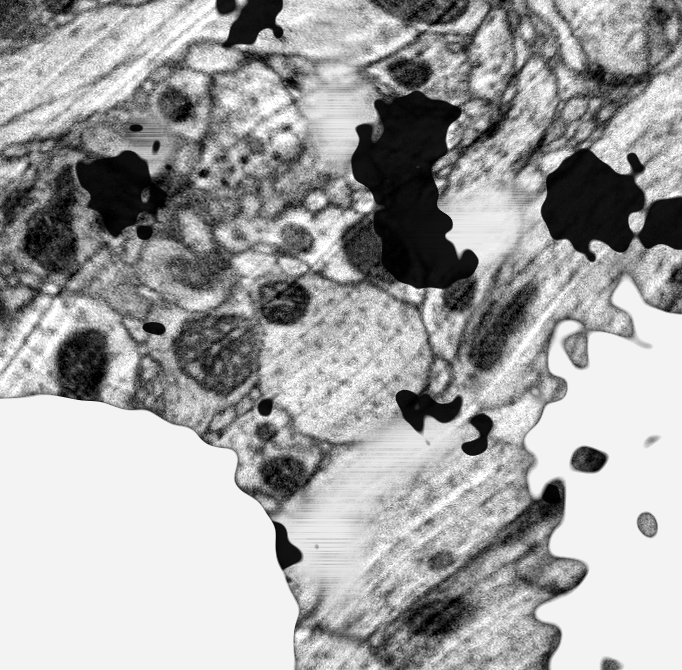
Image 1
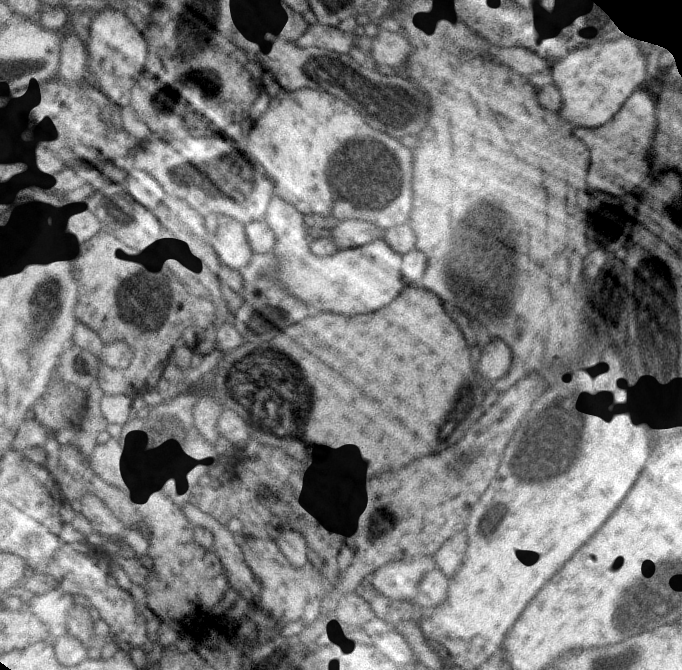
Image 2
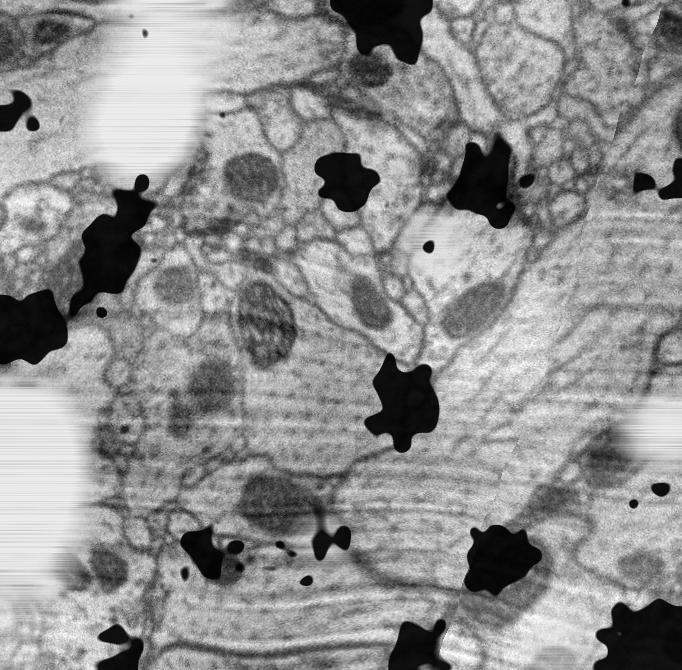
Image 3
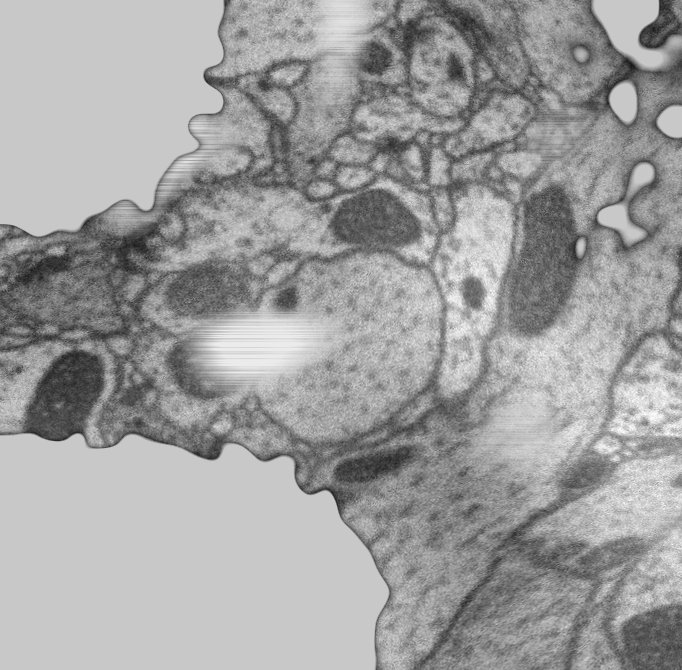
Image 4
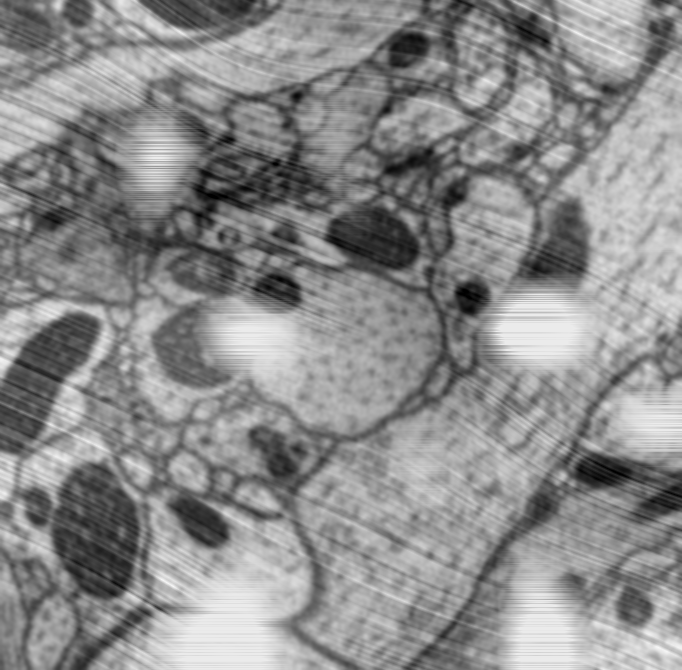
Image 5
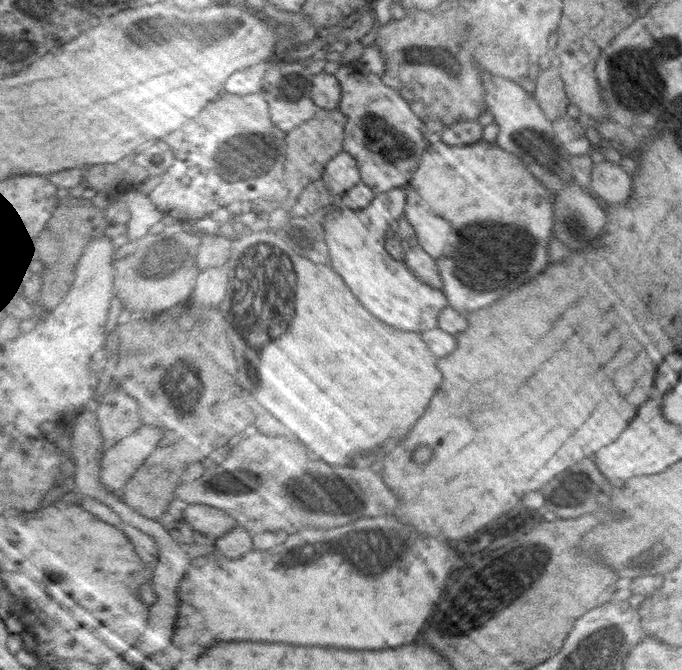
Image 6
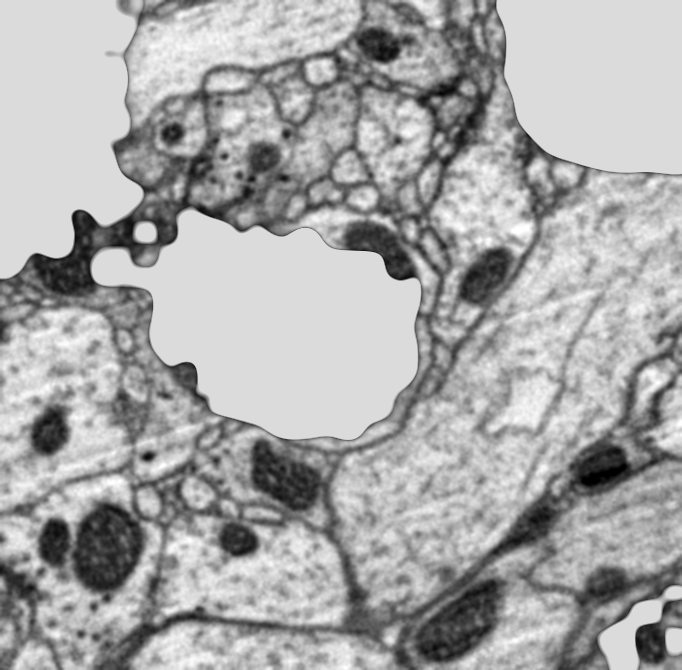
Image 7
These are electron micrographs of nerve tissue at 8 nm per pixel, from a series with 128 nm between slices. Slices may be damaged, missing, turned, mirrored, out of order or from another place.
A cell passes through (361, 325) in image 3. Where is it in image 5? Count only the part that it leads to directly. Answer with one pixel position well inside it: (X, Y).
(379, 236)

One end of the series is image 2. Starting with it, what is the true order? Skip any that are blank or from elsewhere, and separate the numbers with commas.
2, 6, 3, 7, 1, 5, 4

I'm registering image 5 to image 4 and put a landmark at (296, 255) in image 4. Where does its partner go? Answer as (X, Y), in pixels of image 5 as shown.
(293, 252)

